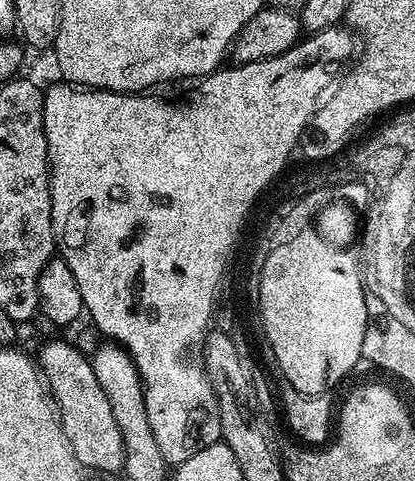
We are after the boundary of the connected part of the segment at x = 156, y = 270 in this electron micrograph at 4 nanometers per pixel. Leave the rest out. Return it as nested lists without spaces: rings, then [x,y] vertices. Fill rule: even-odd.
[[[344,26],[328,27],[306,34],[294,47],[275,57],[222,66],[198,82],[201,84],[198,85],[197,92],[190,97],[189,103],[168,103],[165,99],[156,99],[153,93],[82,89],[65,81],[57,81],[53,88],[45,91],[43,121],[49,150],[49,196],[55,251],[65,260],[67,269],[71,269],[75,276],[75,285],[79,285],[81,305],[87,319],[89,315],[90,321],[105,334],[104,338],[123,348],[137,366],[139,377],[145,384],[145,404],[151,421],[151,433],[155,433],[155,442],[163,452],[166,464],[176,465],[187,461],[187,457],[195,457],[199,449],[221,439],[219,401],[215,397],[215,389],[207,377],[202,359],[203,344],[212,320],[212,312],[209,309],[210,295],[220,275],[225,252],[233,242],[234,231],[249,206],[249,201],[261,190],[262,184],[269,176],[281,167],[282,161],[290,162],[293,151],[299,146],[299,140],[312,120],[313,112],[319,106],[319,100],[330,90],[331,84],[342,74],[346,64],[354,58],[353,39],[355,43],[354,32]]]

